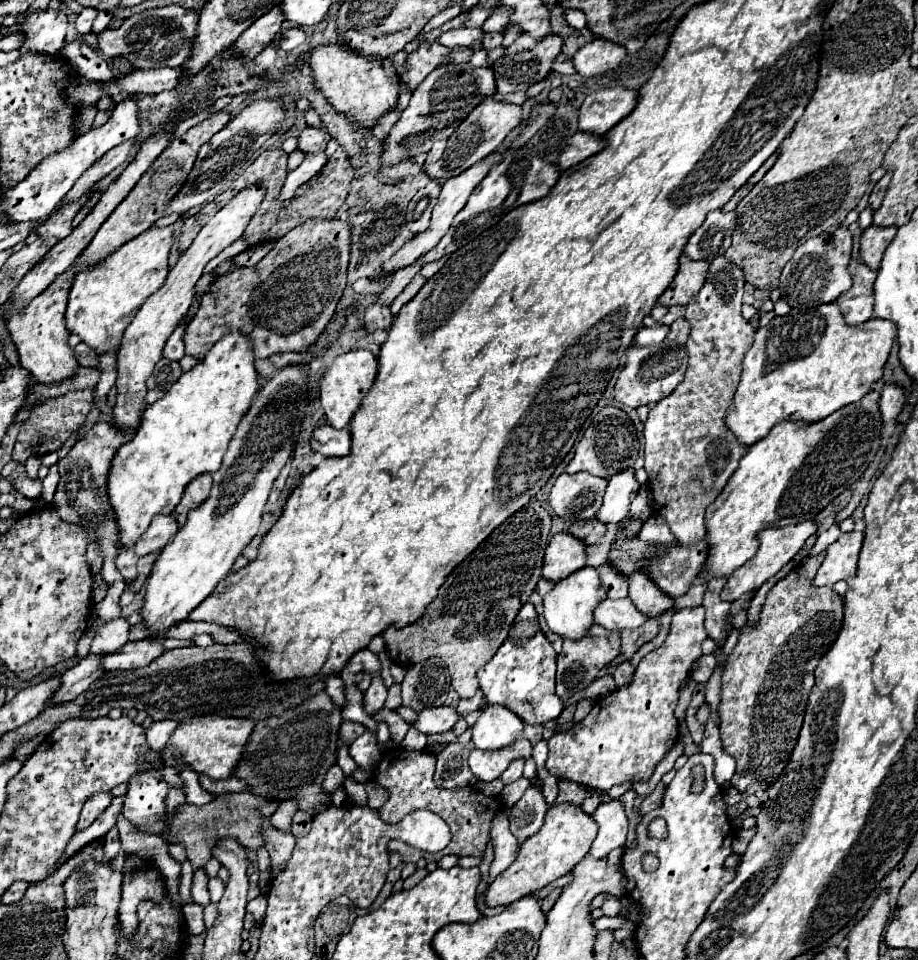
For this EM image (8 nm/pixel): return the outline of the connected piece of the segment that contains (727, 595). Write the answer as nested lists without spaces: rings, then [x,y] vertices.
[[[802,522],[802,524],[796,524],[796,526],[784,526],[784,528],[766,528],[762,532],[758,532],[758,540],[760,540],[760,548],[758,552],[746,562],[742,564],[740,568],[736,568],[736,572],[732,572],[732,576],[728,578],[726,586],[724,586],[724,600],[728,602],[734,602],[738,600],[742,594],[746,592],[752,592],[752,590],[758,590],[768,578],[772,578],[782,566],[786,566],[794,556],[796,552],[804,546],[804,542],[816,534],[818,526],[816,522]]]

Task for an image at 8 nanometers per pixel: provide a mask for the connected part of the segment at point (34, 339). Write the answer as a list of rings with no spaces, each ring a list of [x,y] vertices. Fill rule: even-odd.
[[[68,268],[64,274],[56,276],[56,280],[40,292],[34,300],[30,300],[24,308],[14,308],[6,314],[6,328],[10,332],[12,342],[16,344],[20,364],[36,376],[38,382],[42,384],[54,384],[54,382],[64,382],[72,378],[72,374],[78,368],[78,362],[74,358],[74,350],[68,346],[68,328],[64,322],[64,310],[68,302],[68,292],[74,282],[74,270]]]

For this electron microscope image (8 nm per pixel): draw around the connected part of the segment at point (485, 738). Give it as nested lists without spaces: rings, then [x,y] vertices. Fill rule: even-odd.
[[[484,706],[472,726],[472,742],[482,750],[498,750],[522,736],[522,720],[504,706]]]

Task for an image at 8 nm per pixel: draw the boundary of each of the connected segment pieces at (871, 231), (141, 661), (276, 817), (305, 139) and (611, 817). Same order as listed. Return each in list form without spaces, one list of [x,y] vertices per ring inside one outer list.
[[[870,226],[870,228],[866,228],[862,232],[862,240],[860,240],[860,258],[862,258],[862,262],[866,266],[870,266],[872,270],[876,270],[880,266],[884,250],[894,240],[894,236],[896,236],[894,226],[888,226],[888,228]]]
[[[138,640],[138,642],[126,642],[120,650],[106,654],[102,658],[102,670],[104,672],[116,672],[116,670],[136,670],[142,666],[148,666],[152,660],[156,660],[162,654],[160,640]]]
[[[284,802],[278,806],[278,810],[272,814],[270,818],[270,824],[276,828],[276,830],[282,830],[282,832],[290,832],[290,824],[292,824],[292,816],[296,812],[296,804],[292,802]]]
[[[304,128],[300,138],[298,138],[298,150],[308,154],[308,152],[322,152],[326,150],[330,142],[330,134],[324,128]]]
[[[620,800],[600,804],[592,818],[598,822],[598,836],[590,848],[594,858],[606,858],[614,848],[624,846],[628,834],[628,818]]]

